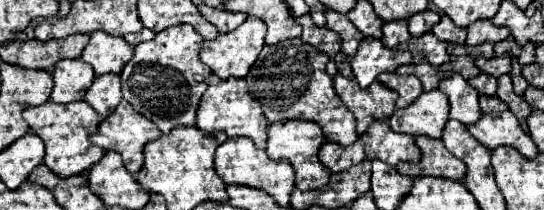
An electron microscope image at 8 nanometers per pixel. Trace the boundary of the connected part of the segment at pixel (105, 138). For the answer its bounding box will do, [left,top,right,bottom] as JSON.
[92,101,160,173]

